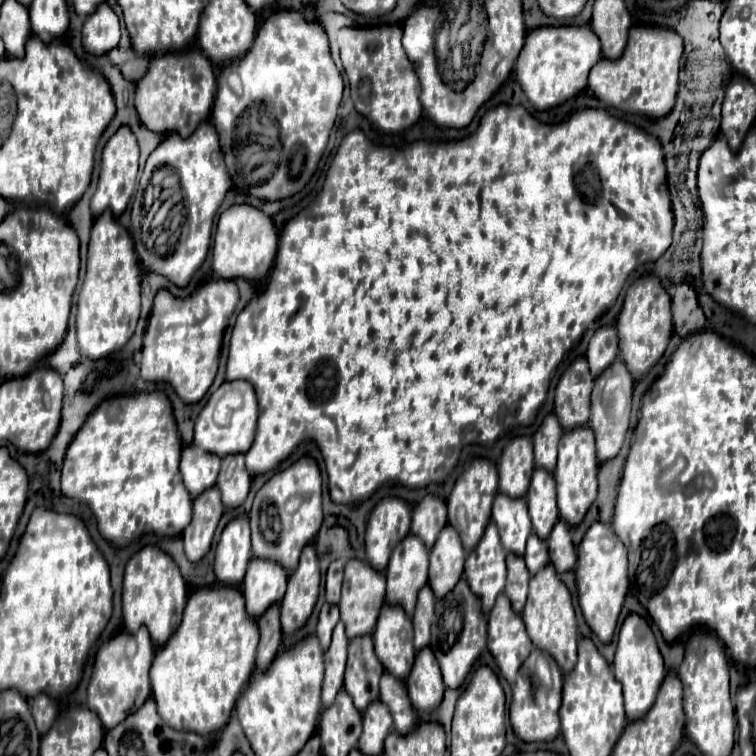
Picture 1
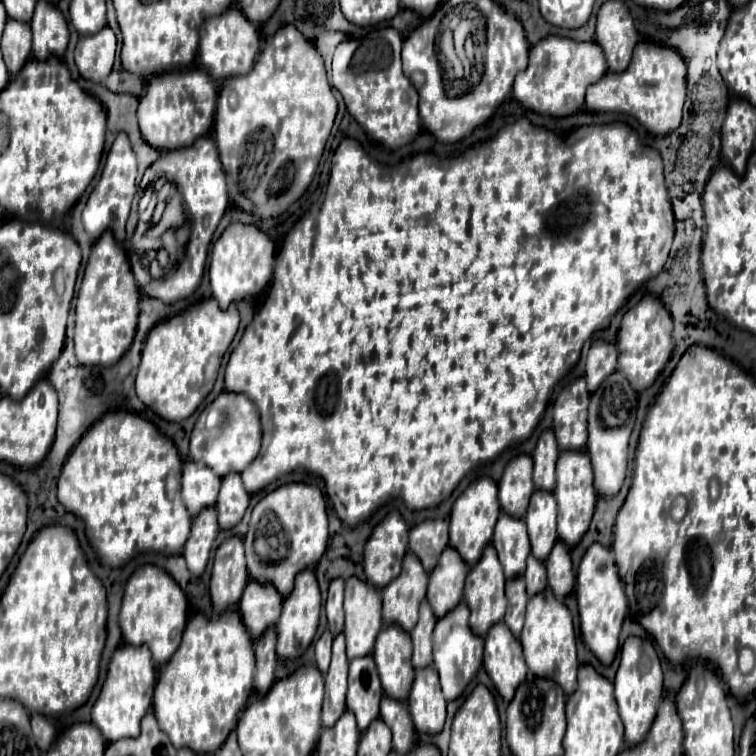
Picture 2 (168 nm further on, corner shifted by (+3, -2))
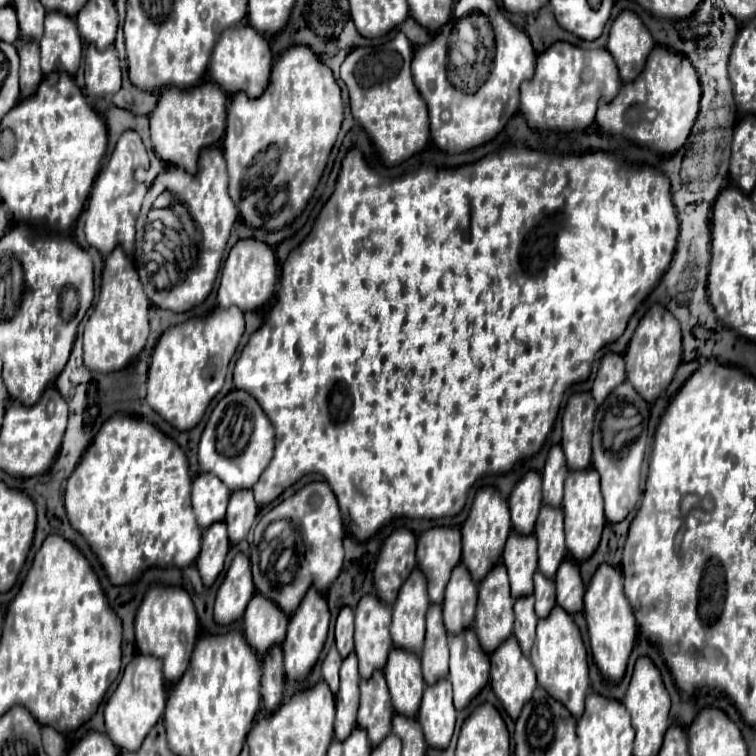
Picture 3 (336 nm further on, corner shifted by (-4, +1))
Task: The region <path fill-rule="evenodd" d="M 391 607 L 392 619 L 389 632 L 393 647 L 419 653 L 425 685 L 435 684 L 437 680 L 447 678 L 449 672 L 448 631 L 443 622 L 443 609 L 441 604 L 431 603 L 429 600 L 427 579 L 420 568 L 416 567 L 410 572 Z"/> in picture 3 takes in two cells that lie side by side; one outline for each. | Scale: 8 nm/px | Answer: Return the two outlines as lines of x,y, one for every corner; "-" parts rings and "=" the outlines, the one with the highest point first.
416,567
402,584
396,601
391,604
389,632
393,647
421,653
425,640
425,617
430,605
426,576
=
431,603
425,617
425,640
421,653
419,653
425,685
435,684
437,680
447,678
449,672
449,649
447,640
448,631
443,622
442,606
441,604

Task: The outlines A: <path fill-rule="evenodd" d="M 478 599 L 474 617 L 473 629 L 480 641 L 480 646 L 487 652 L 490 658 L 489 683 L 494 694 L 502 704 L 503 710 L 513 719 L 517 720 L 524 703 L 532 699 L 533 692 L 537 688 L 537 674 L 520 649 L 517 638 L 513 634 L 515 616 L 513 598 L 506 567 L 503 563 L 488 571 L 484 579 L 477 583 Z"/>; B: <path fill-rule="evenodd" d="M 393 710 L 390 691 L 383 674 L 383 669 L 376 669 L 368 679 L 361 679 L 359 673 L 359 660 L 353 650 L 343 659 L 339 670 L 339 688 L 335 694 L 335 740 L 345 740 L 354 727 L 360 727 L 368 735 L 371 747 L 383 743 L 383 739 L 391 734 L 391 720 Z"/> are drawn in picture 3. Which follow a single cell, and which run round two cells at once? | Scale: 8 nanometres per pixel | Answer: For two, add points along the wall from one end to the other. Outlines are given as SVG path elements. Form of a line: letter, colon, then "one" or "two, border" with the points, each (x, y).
A: two, border (512, 632), (501, 643), (489, 655)
B: two, border (361, 679), (358, 683), (357, 726)

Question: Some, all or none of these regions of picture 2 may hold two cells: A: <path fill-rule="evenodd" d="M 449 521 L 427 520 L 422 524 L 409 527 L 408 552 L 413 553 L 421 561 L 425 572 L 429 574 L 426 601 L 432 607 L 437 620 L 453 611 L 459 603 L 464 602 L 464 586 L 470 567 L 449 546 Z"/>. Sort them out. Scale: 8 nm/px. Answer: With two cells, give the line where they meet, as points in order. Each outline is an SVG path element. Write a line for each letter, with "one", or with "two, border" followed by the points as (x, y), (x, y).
A: two, border (448, 546), (442, 551), (437, 564), (429, 574)

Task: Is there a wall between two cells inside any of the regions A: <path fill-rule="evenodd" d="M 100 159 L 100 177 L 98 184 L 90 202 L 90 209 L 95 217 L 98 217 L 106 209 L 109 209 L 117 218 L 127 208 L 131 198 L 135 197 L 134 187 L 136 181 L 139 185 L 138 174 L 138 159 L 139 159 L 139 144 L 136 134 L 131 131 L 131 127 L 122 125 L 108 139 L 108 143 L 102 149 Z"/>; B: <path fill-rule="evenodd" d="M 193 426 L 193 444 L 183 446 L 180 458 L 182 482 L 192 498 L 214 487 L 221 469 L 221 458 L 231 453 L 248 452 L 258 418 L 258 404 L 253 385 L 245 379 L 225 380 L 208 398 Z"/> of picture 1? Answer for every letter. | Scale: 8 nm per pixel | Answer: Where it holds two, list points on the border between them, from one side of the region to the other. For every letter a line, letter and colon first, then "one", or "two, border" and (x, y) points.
A: one
B: two, border (192, 444), (205, 451), (213, 452), (220, 458)

